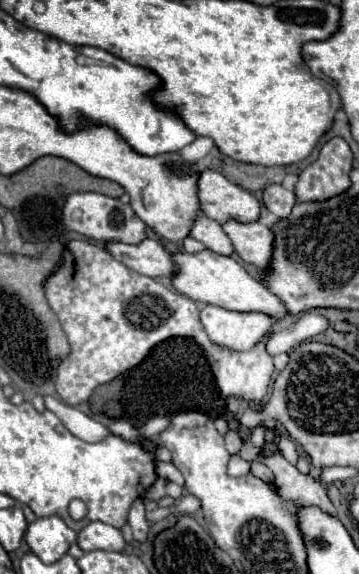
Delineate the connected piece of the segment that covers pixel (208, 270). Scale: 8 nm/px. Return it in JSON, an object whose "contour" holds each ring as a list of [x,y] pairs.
{"contour":[[[203,250],[199,254],[177,252],[177,254],[173,254],[173,260],[181,268],[173,276],[173,286],[195,302],[213,304],[213,306],[233,310],[233,312],[261,312],[261,314],[271,316],[273,320],[281,320],[287,316],[285,304],[273,292],[269,292],[269,288],[265,284],[251,278],[235,258],[219,256],[211,250]]]}

